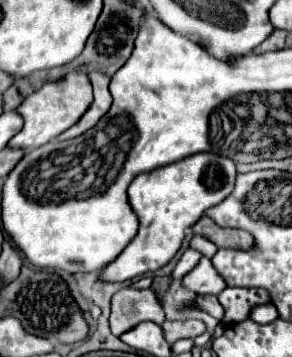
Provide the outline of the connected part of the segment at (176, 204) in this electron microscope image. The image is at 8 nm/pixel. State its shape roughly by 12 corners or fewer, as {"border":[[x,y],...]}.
{"border":[[198,153],[138,175],[138,235],[102,271],[164,267],[184,229],[234,187],[236,163]]}

